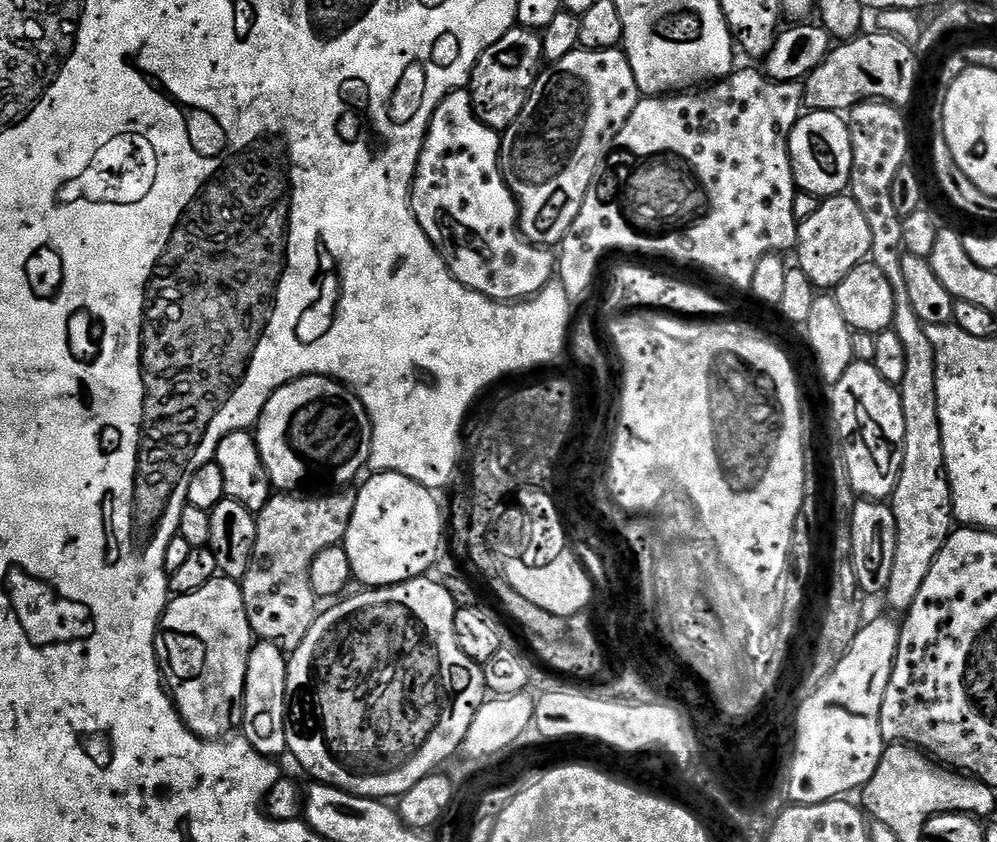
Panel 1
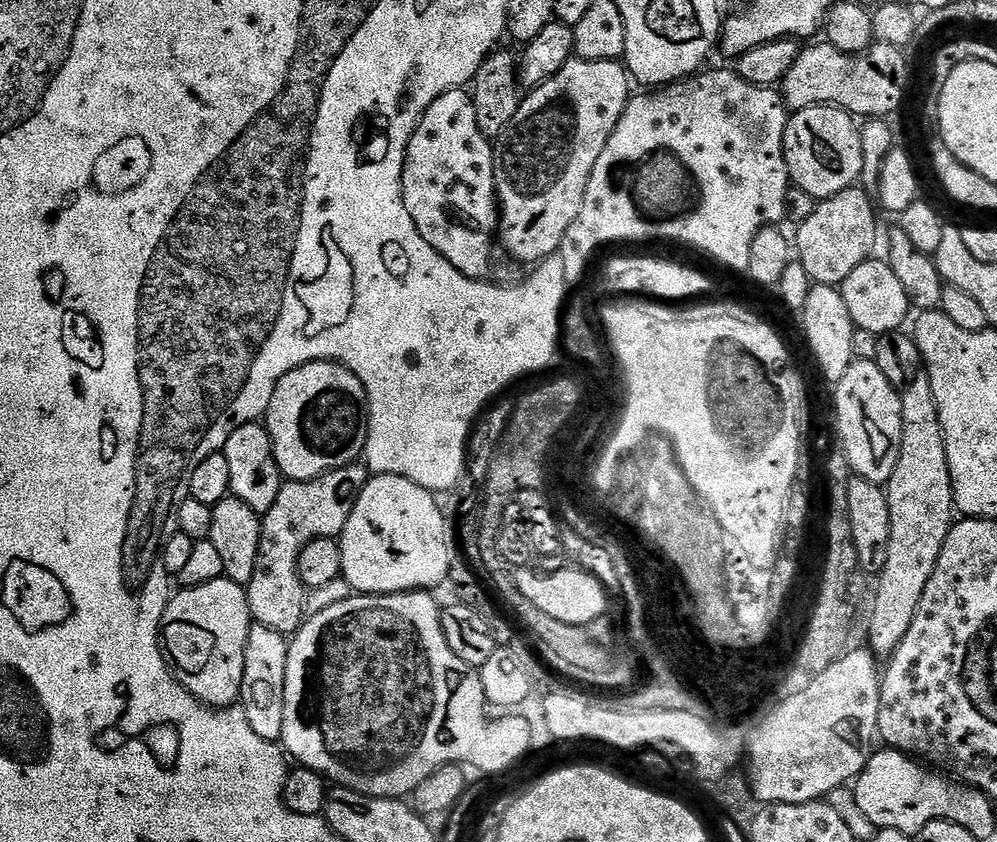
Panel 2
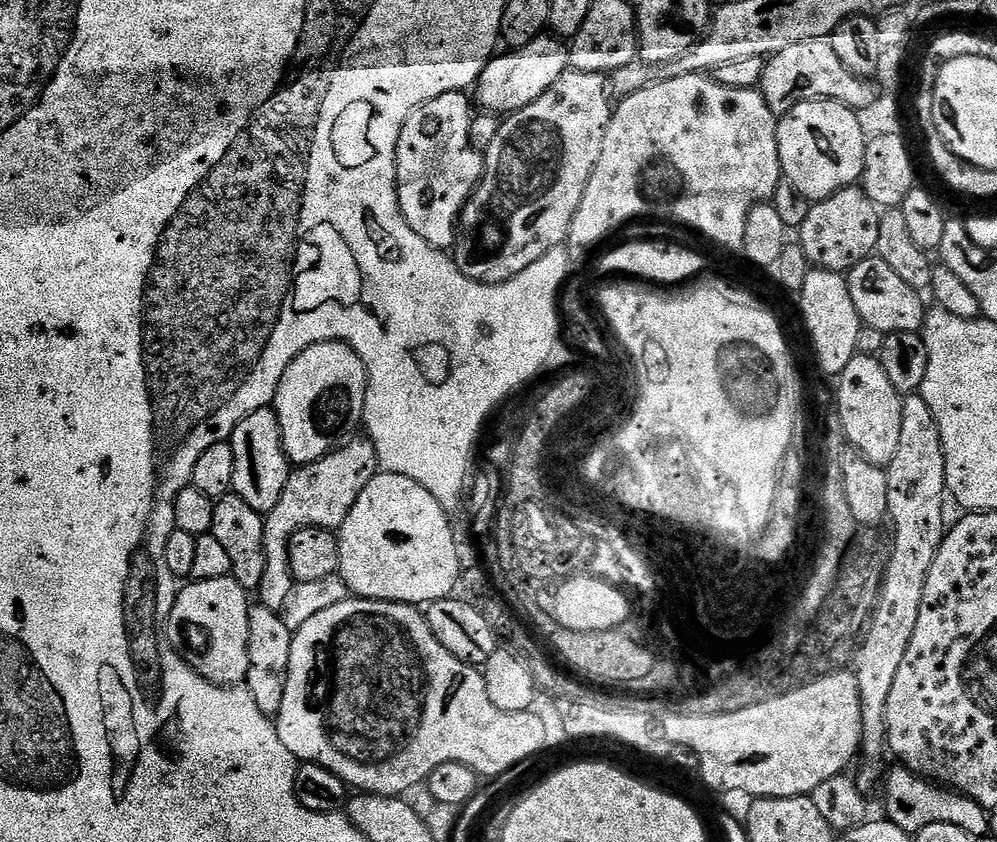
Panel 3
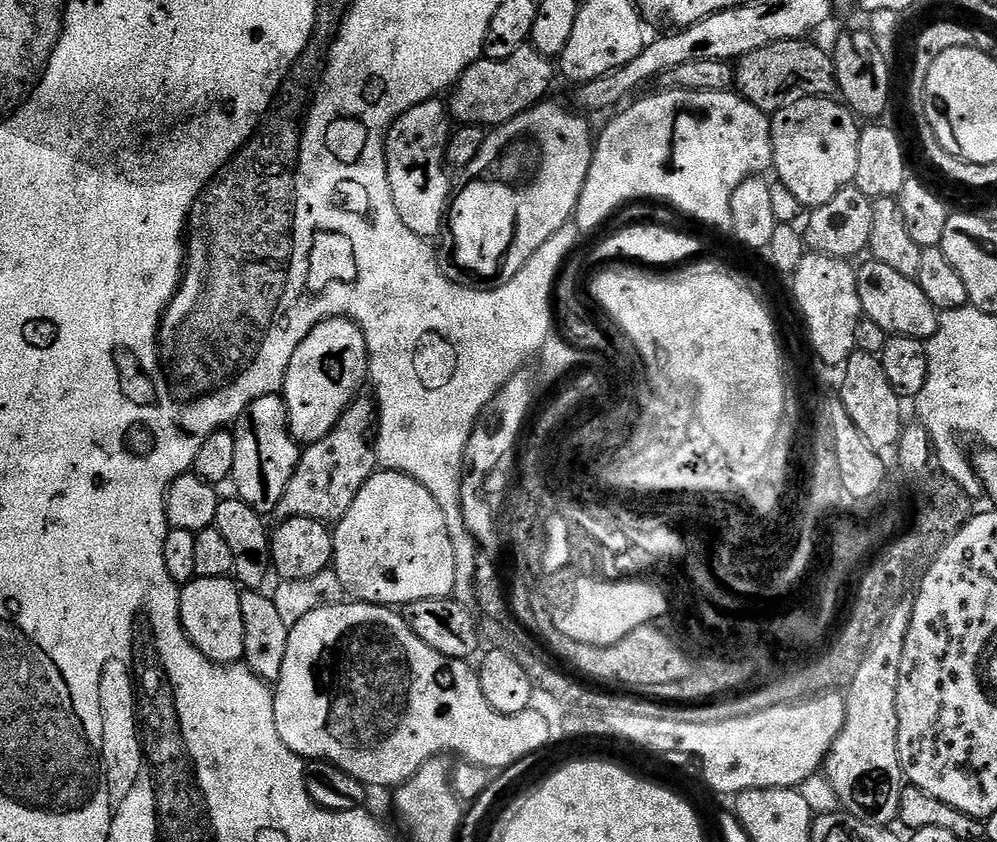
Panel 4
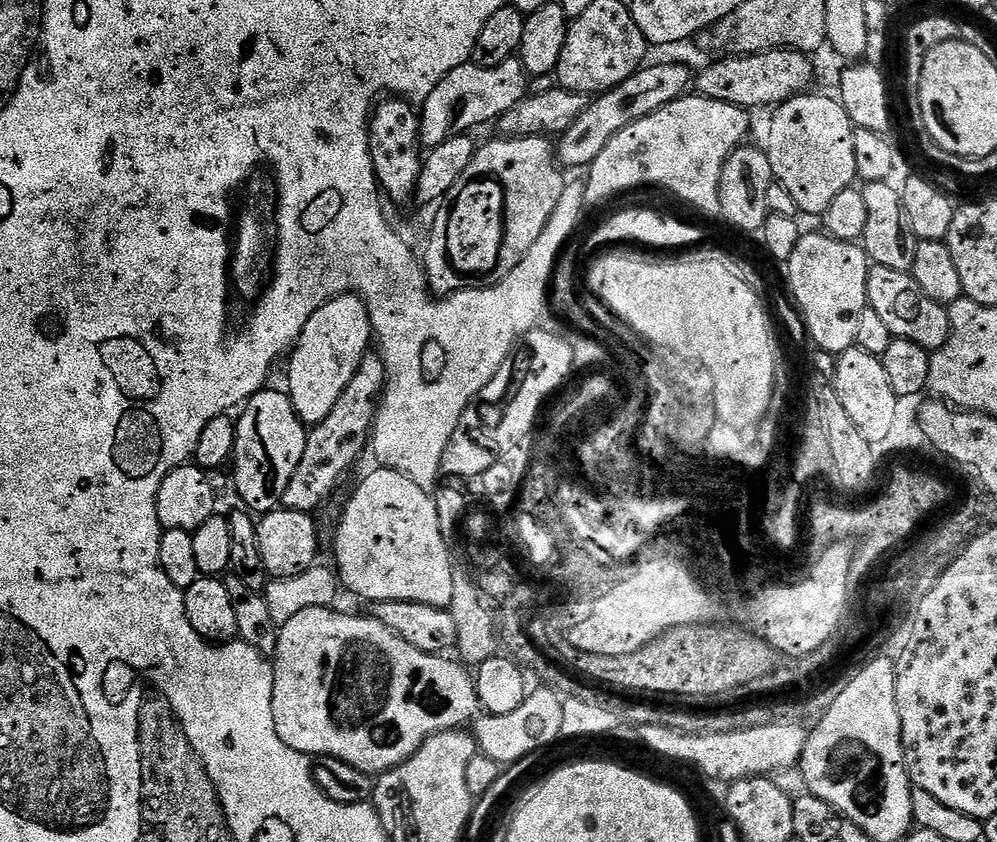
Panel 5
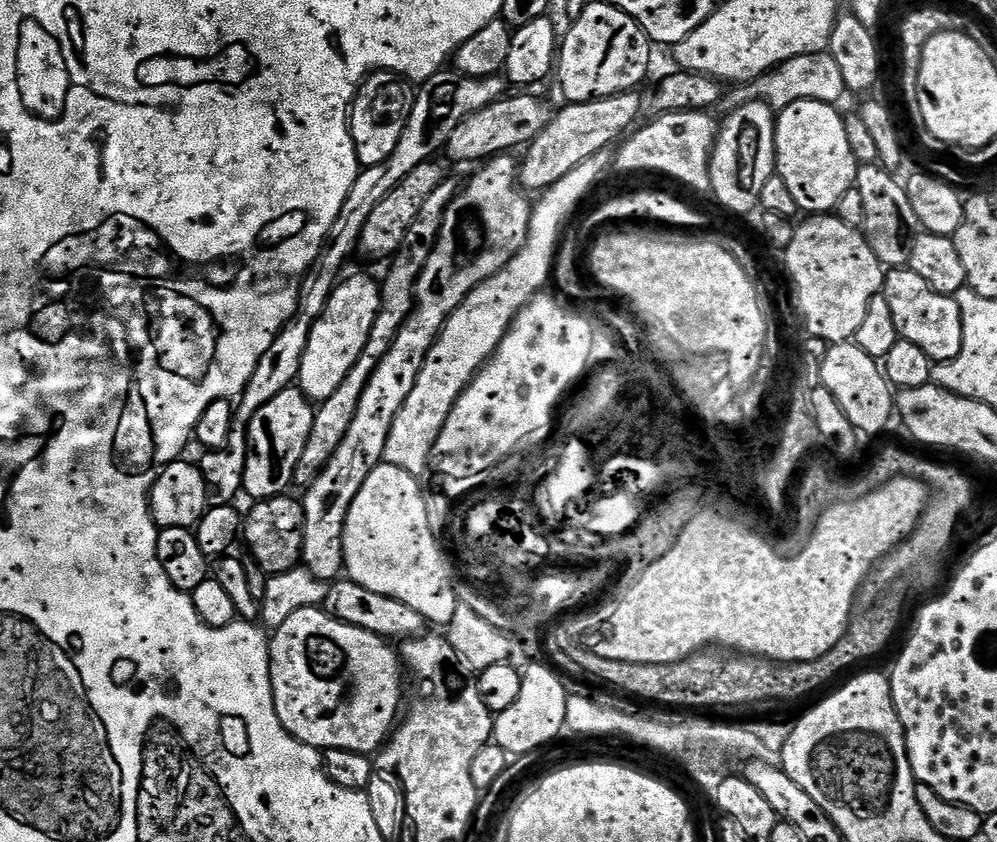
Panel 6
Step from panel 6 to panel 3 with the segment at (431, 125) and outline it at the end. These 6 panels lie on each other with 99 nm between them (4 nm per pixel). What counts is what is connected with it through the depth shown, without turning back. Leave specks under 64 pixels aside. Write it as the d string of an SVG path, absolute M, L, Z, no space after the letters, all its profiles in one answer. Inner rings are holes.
M545 34L534 38L534 42L526 46L505 51L505 56L503 54L493 56L474 85L475 103L479 107L481 104L484 107L481 109L488 114L511 114L530 106L530 102L538 102L538 98L542 98L542 94L546 94L546 90L550 90L550 86L554 86L554 82L558 82L558 78L562 78L562 74L569 71L568 49L569 45L563 39Z

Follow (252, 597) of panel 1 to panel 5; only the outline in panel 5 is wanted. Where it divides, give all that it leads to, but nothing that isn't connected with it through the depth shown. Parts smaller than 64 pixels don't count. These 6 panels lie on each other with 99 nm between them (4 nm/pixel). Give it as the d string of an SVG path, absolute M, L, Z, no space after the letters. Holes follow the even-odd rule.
M379 355L364 356L354 378L350 378L350 386L342 390L342 398L338 398L334 410L330 410L322 422L311 425L302 462L298 462L298 470L294 470L290 486L286 486L283 507L312 514L315 508L322 507L335 494L344 475L359 462L360 455L369 447L372 425L376 423L387 383L386 366Z

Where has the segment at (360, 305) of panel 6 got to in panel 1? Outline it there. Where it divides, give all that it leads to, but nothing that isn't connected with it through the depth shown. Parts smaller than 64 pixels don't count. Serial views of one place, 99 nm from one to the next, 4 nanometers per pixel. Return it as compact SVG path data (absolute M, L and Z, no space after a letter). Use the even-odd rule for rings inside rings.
M303 376L279 388L270 398L270 402L266 402L266 406L260 415L260 421L254 425L254 435L258 446L258 454L262 454L262 466L266 466L266 474L270 474L270 482L273 489L280 494L324 494L329 490L347 488L353 483L352 479L363 468L367 469L369 467L370 461L374 456L372 423L368 417L367 410L362 406L360 399L353 394L351 388L341 384L338 380L332 379L330 376Z

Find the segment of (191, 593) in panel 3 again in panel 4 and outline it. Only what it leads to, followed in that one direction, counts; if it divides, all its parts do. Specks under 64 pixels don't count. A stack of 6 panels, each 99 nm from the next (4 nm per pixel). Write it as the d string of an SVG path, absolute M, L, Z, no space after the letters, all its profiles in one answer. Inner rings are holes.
M197 578L190 583L183 585L180 589L180 621L184 627L184 632L190 638L190 642L198 650L202 650L202 654L206 654L206 658L210 658L213 664L235 664L243 661L244 658L244 631L242 630L242 602L240 601L241 589L237 587L231 579L228 578Z

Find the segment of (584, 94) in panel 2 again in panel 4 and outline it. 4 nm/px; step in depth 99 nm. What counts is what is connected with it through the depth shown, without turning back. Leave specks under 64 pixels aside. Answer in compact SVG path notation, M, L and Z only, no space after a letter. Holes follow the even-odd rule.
M541 102L520 116L493 127L484 137L478 158L459 173L458 187L452 193L442 229L444 252L442 248L439 253L440 268L446 278L462 282L467 288L502 286L510 282L518 270L525 268L530 258L534 258L534 254L575 217L578 198L592 161L594 128L592 132L583 115L548 103Z

